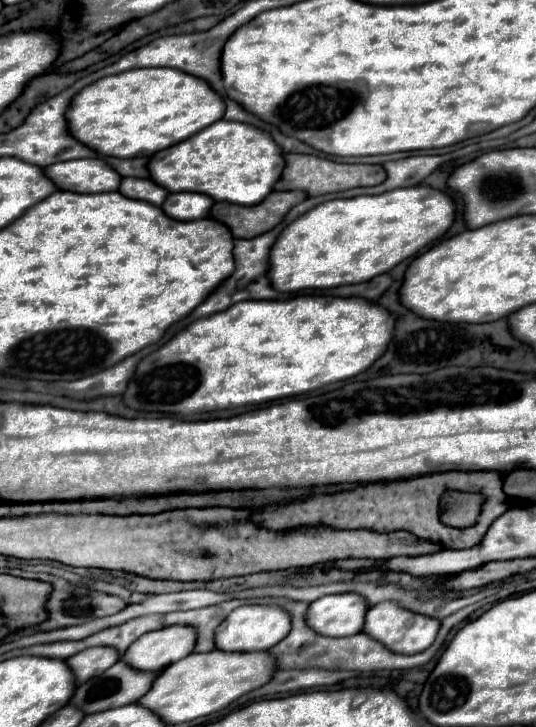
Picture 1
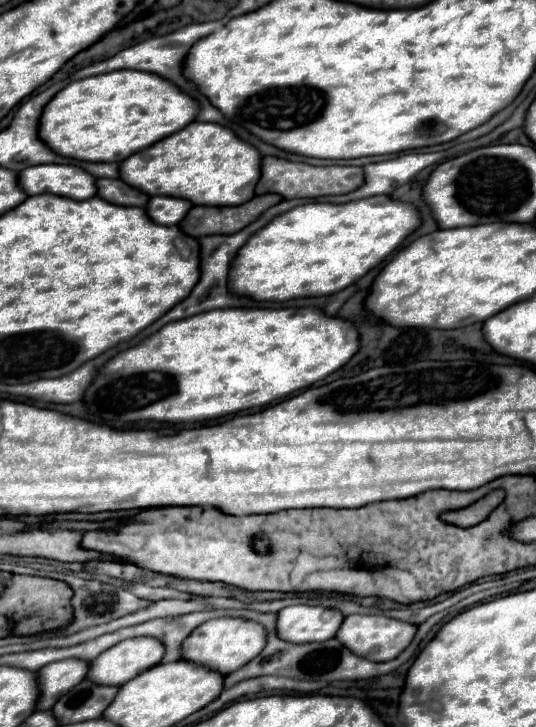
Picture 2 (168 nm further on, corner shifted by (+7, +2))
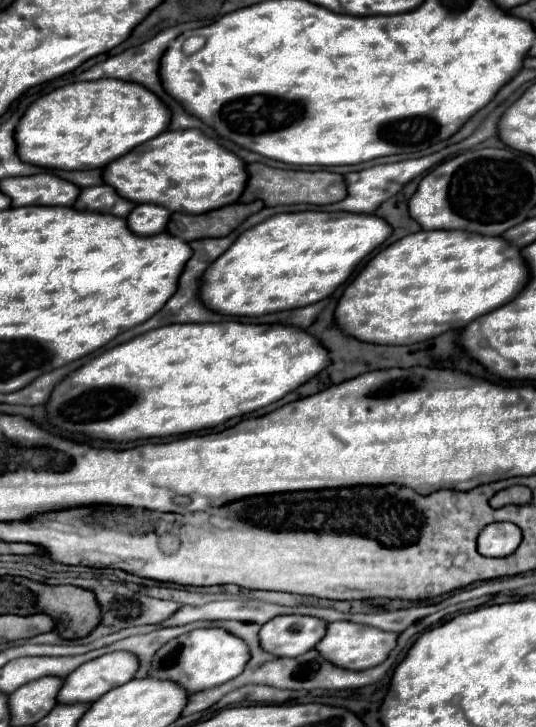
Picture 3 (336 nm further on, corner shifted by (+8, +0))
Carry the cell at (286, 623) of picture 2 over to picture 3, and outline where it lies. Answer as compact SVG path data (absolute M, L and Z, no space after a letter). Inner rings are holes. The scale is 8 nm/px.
M277 616L261 626L259 638L263 650L279 658L295 658L315 648L325 636L327 622L315 616Z

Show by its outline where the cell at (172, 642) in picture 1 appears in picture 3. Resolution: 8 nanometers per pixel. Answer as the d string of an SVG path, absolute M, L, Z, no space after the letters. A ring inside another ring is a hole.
M111 652L81 664L73 674L65 678L57 700L63 704L95 702L119 684L127 684L135 670L139 670L139 658L127 652Z

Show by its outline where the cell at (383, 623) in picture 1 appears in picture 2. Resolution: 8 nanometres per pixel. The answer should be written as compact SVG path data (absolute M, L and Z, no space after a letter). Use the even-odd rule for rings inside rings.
M352 614L352 616L344 618L340 630L336 632L336 640L360 658L368 658L372 662L388 662L388 660L396 658L412 642L414 634L416 634L416 626L400 622L400 620L392 620L386 616Z

